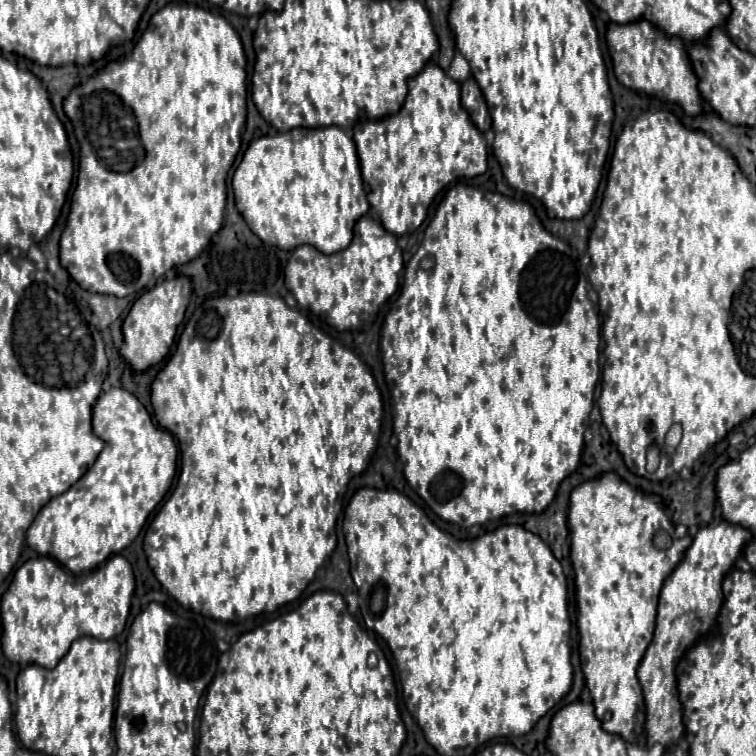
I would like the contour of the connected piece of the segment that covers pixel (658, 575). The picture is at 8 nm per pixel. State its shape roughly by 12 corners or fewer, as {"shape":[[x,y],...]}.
{"shape":[[614,471],[572,489],[580,661],[638,741],[636,669],[692,537]]}

